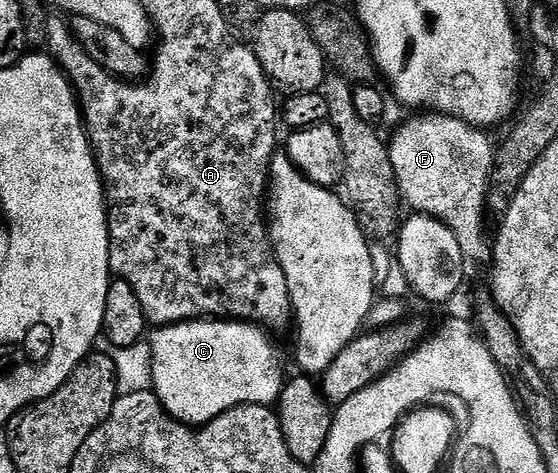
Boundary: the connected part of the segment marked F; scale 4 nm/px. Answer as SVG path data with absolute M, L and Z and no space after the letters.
M428 112L424 118L414 118L400 127L389 139L390 159L396 176L398 193L401 201L411 207L411 211L426 214L429 218L439 218L456 236L456 244L460 244L460 252L467 263L489 263L492 258L492 242L486 239L486 218L488 207L486 194L490 191L490 173L494 167L495 143L485 129L469 126L459 118L452 118L437 112Z

